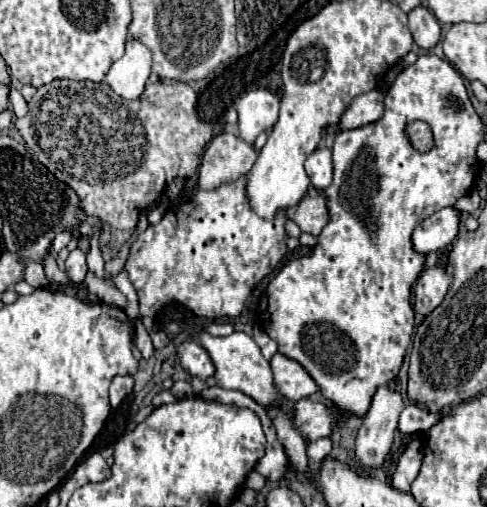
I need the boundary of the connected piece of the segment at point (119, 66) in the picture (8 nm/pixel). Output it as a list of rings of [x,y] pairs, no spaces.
[[[135,38],[127,40],[125,54],[111,66],[105,82],[125,100],[137,100],[151,74],[151,52]]]

